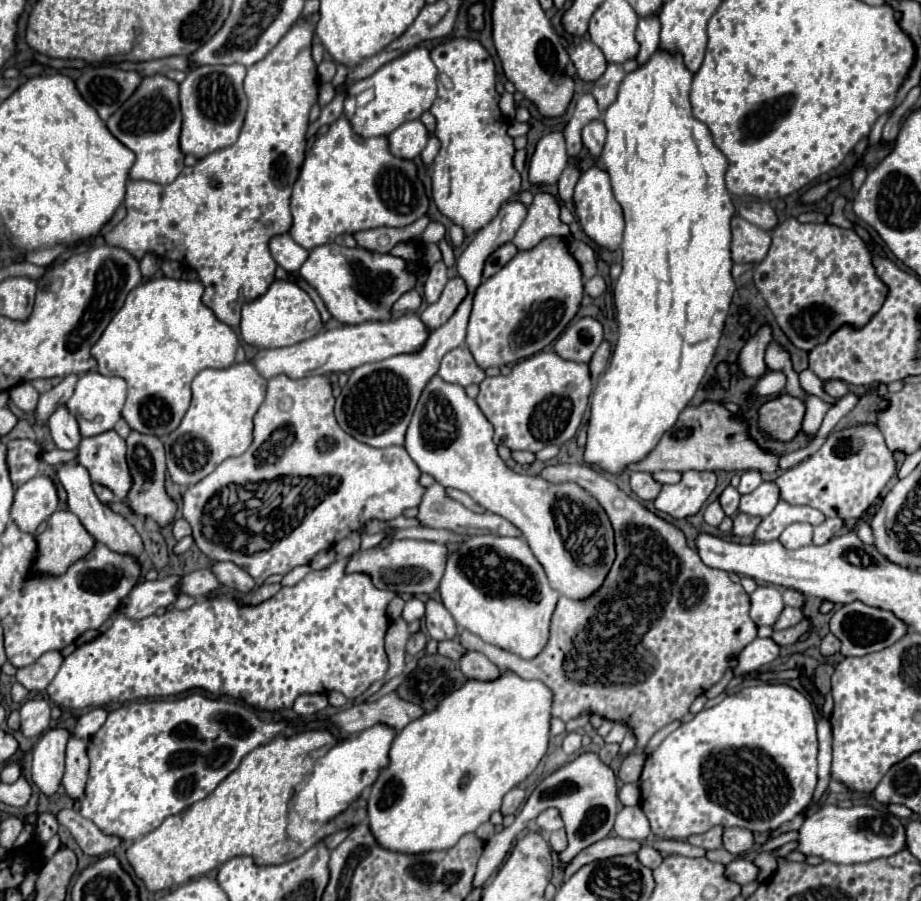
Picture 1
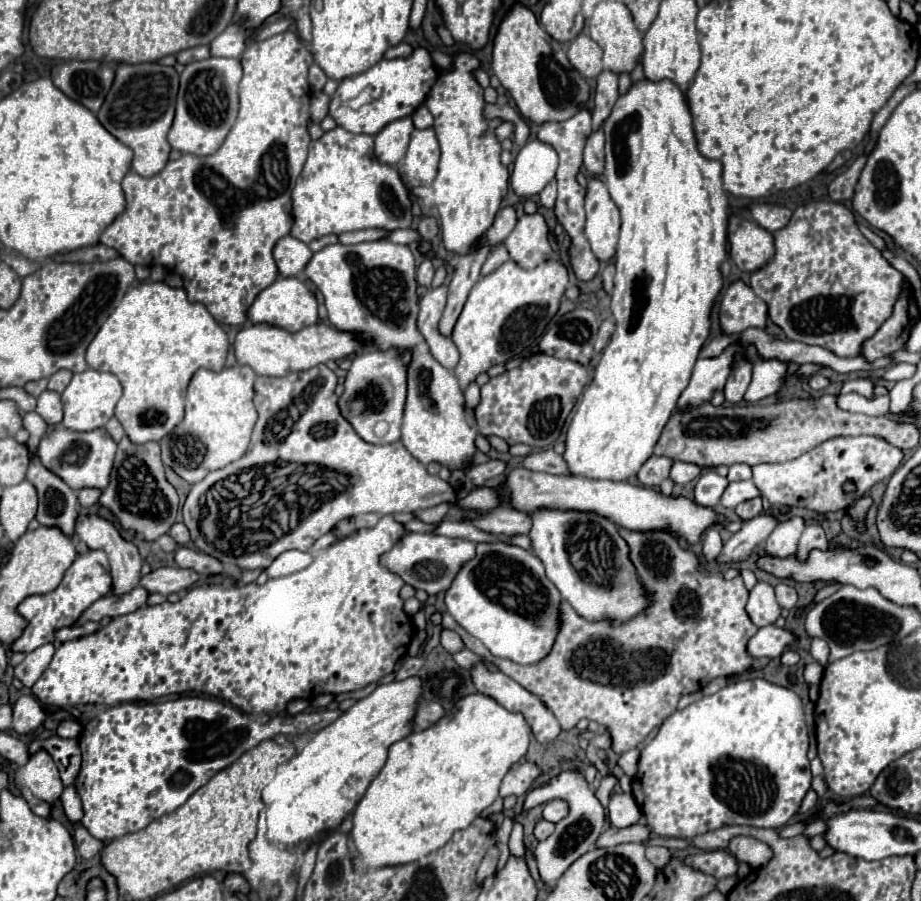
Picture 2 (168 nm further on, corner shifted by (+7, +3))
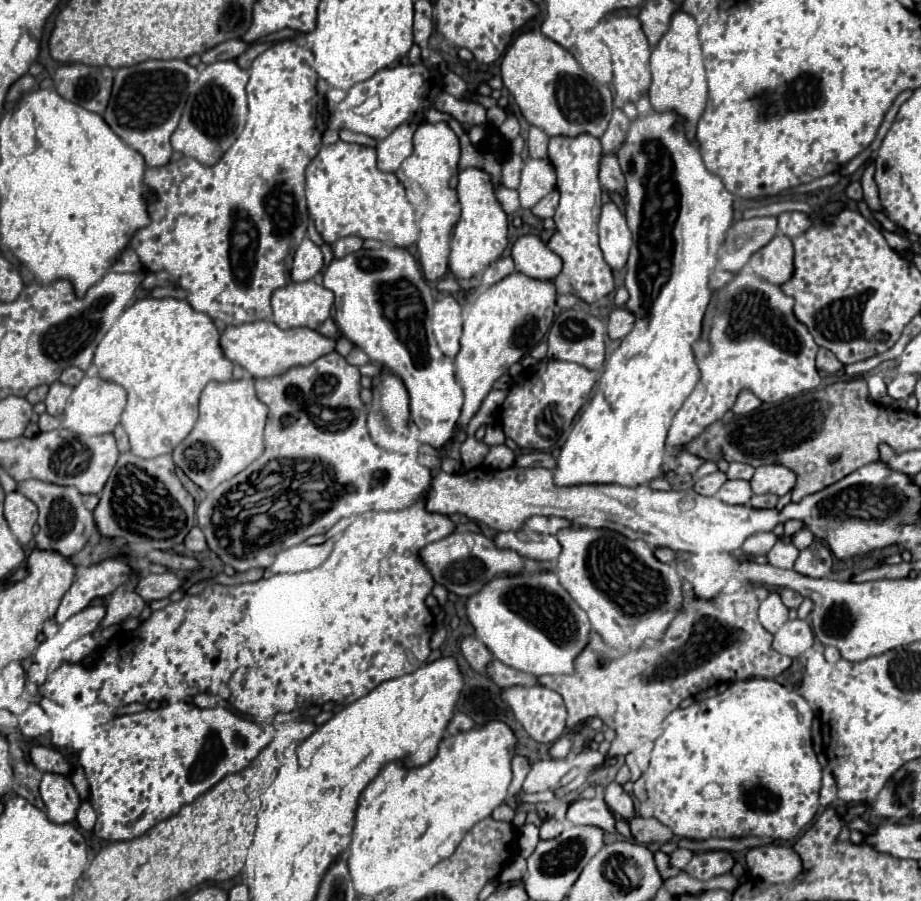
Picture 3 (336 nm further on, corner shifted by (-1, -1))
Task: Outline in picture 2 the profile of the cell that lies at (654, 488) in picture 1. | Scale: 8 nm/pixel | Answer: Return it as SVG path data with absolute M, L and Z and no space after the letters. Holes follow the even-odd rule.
M651 456L641 470L637 472L637 480L641 486L647 488L657 488L667 476L669 476L669 468L671 468L673 460L671 458L663 458L663 456Z

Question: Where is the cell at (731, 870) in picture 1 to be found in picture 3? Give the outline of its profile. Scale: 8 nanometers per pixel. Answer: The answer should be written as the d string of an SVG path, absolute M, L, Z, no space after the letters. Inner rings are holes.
M711 850L711 852L697 852L691 862L687 864L685 872L697 880L709 880L713 876L721 876L731 872L735 860L725 850Z

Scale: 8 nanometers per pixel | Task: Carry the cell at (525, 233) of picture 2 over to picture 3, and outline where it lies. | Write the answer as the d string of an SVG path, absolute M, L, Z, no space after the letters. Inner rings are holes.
M529 234L521 236L511 250L515 270L535 278L535 280L553 280L561 272L561 260L555 256L541 238Z

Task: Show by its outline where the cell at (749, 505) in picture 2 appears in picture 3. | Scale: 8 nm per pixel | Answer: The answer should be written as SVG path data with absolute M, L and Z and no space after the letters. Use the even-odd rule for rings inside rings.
M763 494L763 496L753 496L753 498L749 500L749 504L751 504L753 508L775 508L777 500L779 500L779 496Z

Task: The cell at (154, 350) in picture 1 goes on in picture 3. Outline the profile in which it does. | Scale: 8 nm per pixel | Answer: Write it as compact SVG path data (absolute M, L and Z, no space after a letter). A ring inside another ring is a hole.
M143 298L127 308L99 342L93 364L103 380L111 380L123 386L129 394L127 406L121 416L121 426L129 436L131 452L139 458L171 454L195 426L199 394L207 386L207 382L229 382L233 372L231 360L223 356L223 350L219 346L219 332L213 320L207 314L195 312L187 300L175 298Z

